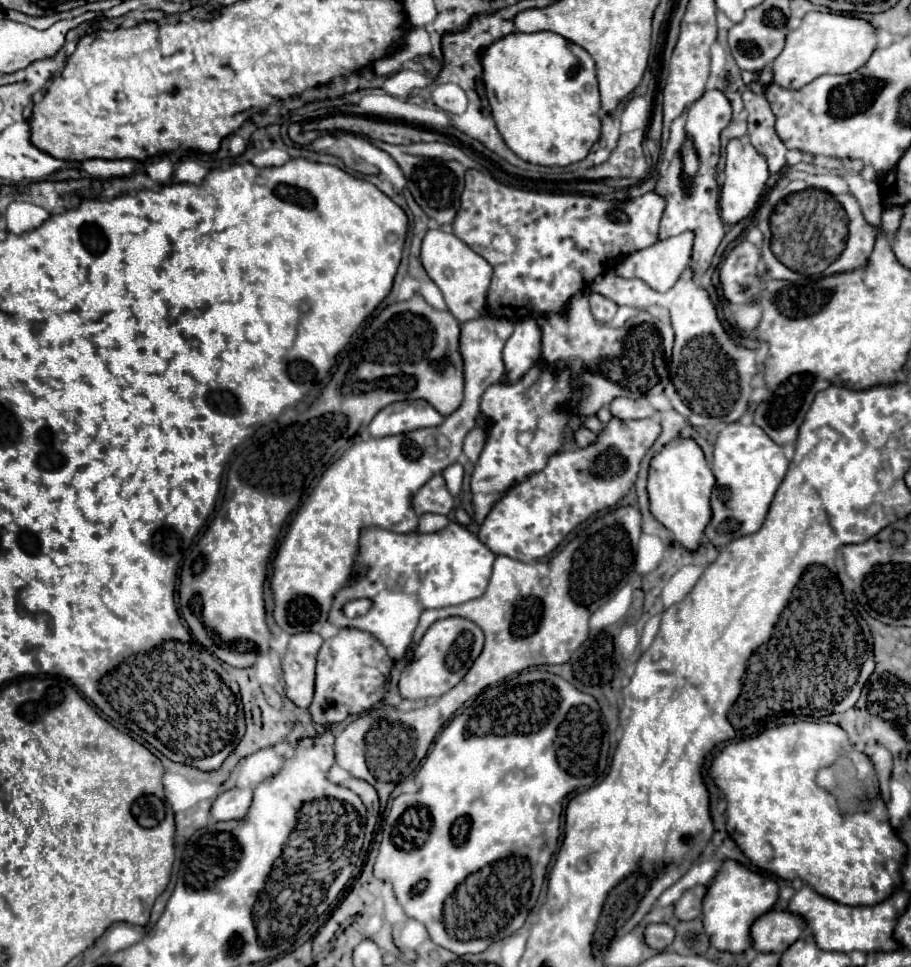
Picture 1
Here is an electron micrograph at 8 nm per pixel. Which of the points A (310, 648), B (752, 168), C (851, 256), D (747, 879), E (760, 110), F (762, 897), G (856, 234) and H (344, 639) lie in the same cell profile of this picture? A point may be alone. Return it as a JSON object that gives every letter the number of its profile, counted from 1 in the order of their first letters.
{"A":1,"B":2,"C":3,"D":4,"E":5,"F":4,"G":3,"H":6}

